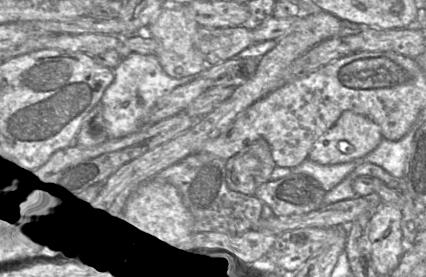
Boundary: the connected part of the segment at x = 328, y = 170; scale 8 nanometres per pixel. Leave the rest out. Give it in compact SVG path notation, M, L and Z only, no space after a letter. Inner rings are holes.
M363 157L333 165L320 164L306 158L301 164L291 169L293 173L300 173L314 178L327 192L341 183L357 166L363 163Z

